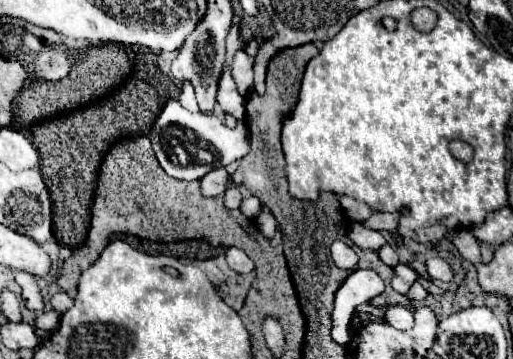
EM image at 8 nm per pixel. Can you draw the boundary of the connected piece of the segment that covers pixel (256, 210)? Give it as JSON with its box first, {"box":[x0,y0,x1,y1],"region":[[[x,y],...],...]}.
{"box":[240,196,262,220],"region":[[[250,196],[250,198],[246,198],[246,200],[240,204],[240,212],[242,212],[246,218],[254,220],[254,218],[262,212],[262,204],[260,204],[260,200],[258,200],[256,196]]]}

